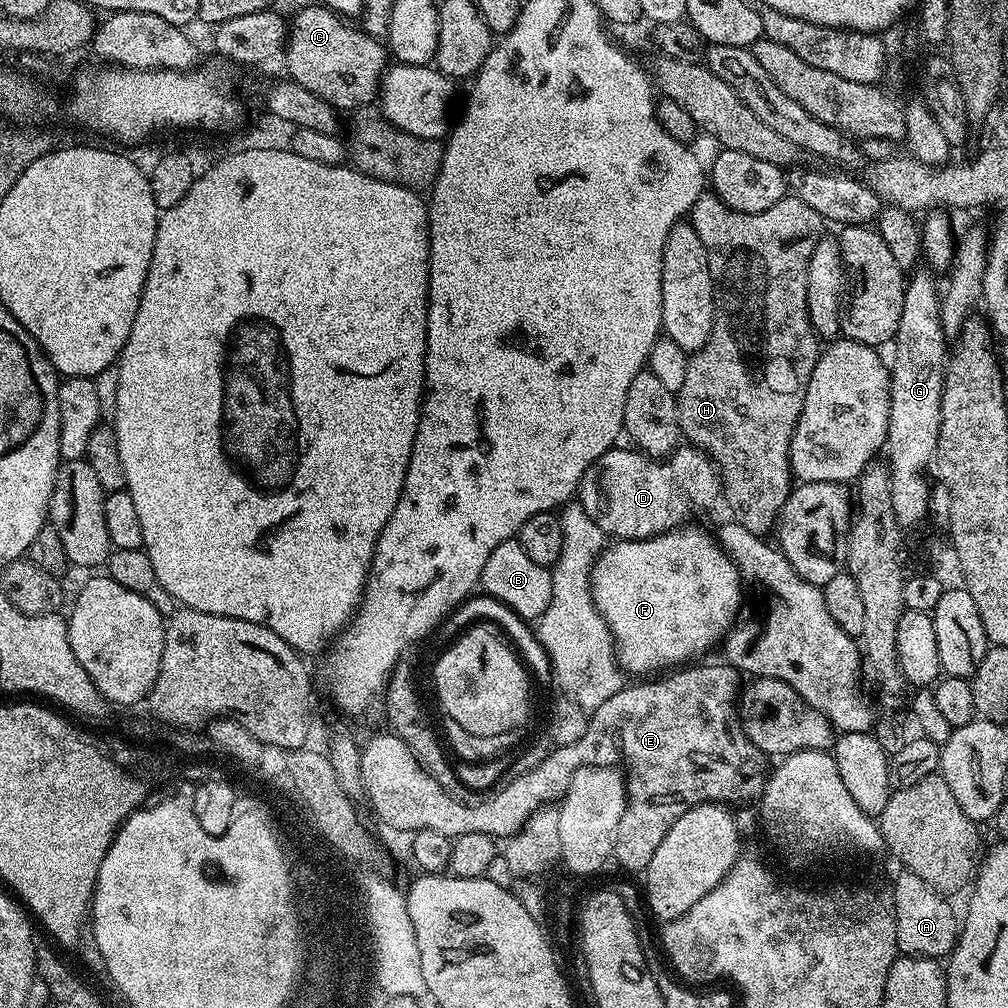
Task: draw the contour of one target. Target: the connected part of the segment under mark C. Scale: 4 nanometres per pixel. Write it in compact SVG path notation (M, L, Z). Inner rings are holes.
M323 3L308 4L290 16L283 49L287 75L298 86L318 94L330 107L343 110L355 109L361 104L371 104L377 99L380 82L390 64L385 45L368 32L351 28L347 19L324 7Z

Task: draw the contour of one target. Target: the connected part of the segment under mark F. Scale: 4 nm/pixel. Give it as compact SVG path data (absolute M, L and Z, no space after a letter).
M688 527L671 528L644 540L617 539L609 543L593 563L593 604L612 632L616 659L625 673L656 674L703 657L700 656L703 652L723 641L741 615L742 581L732 557L720 547L720 541L713 533L711 536L704 528Z

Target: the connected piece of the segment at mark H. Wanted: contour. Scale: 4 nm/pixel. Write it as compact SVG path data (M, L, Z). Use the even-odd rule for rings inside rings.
M705 194L694 202L690 213L690 223L692 229L698 234L698 238L702 238L702 246L708 249L708 269L714 294L714 310L712 311L714 322L708 341L700 347L700 351L689 355L686 378L683 379L682 386L676 392L680 434L689 445L697 446L715 461L720 473L722 500L723 503L728 503L728 508L732 511L731 519L737 524L746 526L746 530L763 537L775 529L780 510L794 487L794 477L790 466L790 438L794 434L798 414L802 414L804 409L804 391L808 385L808 379L822 351L821 341L810 326L808 317L806 266L810 266L810 254L814 254L814 246L820 241L821 236L825 235L826 221L822 216L819 220L760 220L760 213L736 212L730 206L723 204L715 194Z

